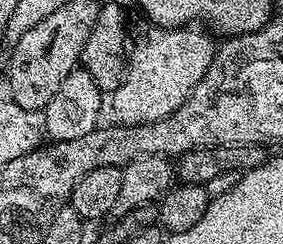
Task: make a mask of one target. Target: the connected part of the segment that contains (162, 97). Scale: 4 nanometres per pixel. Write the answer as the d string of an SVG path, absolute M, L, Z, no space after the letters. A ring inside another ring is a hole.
M152 26L129 51L123 79L109 99L120 124L136 127L156 123L171 115L189 97L189 93L205 77L209 65L215 60L217 43L206 30L186 27ZM203 30L203 31L199 31ZM132 50L132 51L131 51Z

